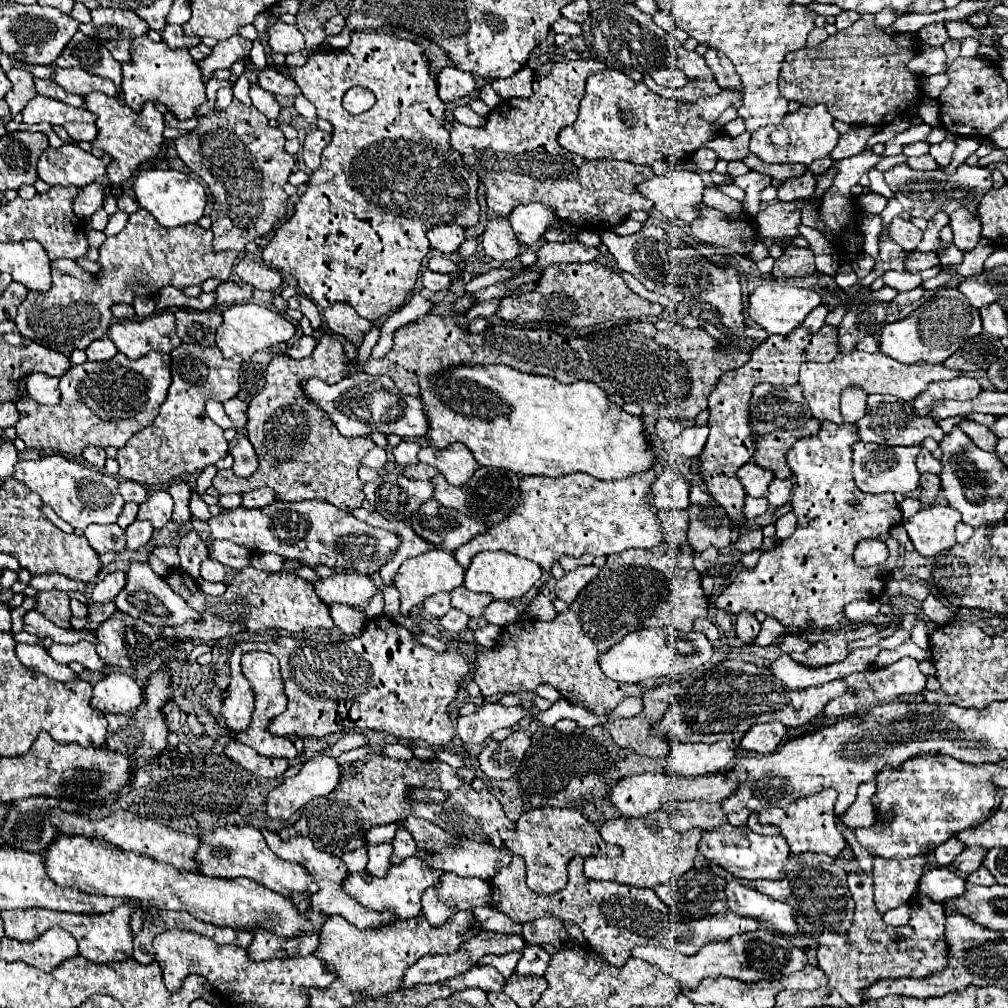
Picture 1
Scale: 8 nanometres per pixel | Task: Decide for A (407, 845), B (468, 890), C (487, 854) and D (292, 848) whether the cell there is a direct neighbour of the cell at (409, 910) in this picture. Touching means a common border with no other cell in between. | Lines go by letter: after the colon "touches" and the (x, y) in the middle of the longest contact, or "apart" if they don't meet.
A: touches (403, 860)
B: touches (426, 889)
C: touches (428, 864)
D: touches (360, 903)

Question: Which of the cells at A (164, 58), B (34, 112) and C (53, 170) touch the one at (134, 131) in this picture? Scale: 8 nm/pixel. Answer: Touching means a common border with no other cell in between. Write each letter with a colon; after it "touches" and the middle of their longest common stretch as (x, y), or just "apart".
A: touches (142, 107)
B: touches (92, 112)
C: touches (103, 155)

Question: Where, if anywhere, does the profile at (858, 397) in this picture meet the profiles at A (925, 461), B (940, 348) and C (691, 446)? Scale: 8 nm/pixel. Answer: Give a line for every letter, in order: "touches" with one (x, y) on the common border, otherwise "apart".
A: apart
B: apart
C: apart

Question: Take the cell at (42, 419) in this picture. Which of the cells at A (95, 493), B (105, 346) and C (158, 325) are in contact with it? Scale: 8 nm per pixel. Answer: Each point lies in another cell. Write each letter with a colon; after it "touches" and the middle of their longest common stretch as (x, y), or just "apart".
A: touches (63, 454)
B: touches (104, 360)
C: touches (142, 355)

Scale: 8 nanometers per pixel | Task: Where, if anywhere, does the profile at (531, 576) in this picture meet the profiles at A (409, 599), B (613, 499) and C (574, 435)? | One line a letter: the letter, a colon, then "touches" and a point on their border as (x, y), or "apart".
A: touches (464, 576)
B: touches (509, 553)
C: apart

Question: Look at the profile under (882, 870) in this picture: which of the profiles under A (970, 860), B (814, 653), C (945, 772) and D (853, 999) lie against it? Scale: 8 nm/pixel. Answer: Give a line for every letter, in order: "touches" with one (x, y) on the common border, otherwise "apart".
A: apart
B: apart
C: touches (899, 860)
D: touches (873, 897)

